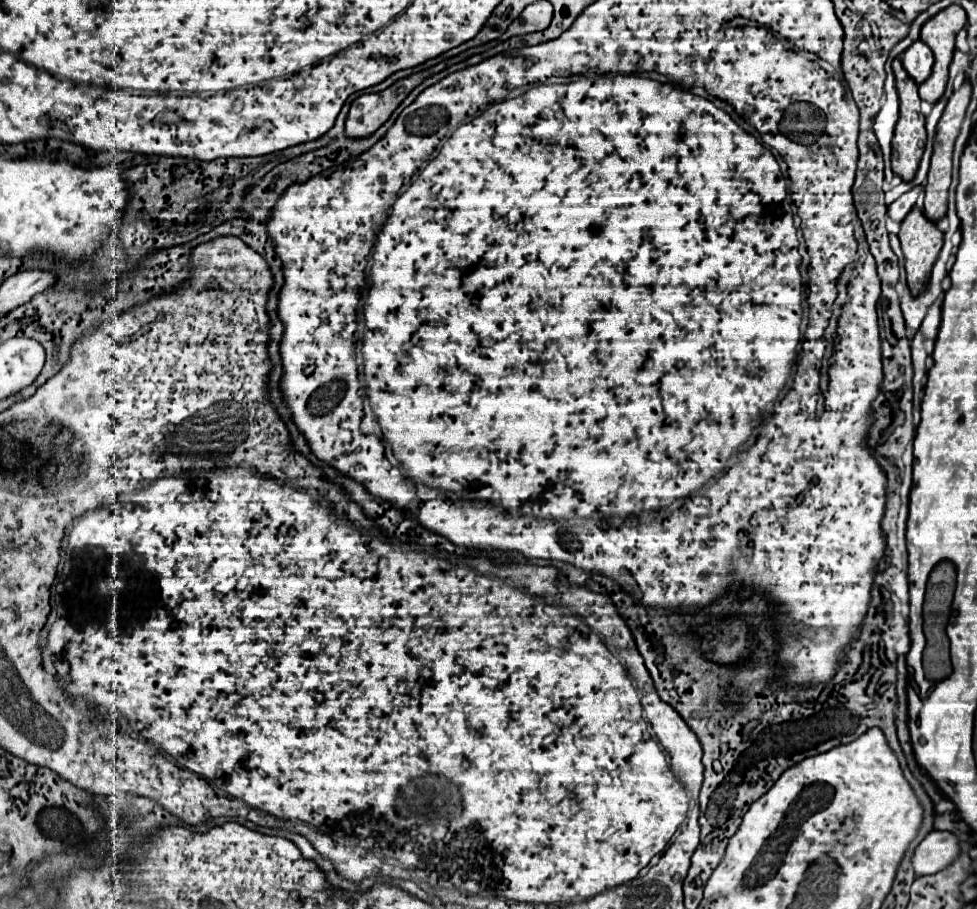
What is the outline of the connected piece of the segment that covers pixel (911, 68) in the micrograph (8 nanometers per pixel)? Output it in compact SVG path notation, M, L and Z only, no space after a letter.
M917 40L905 54L903 54L903 68L915 80L915 84L923 84L933 68L933 52L927 44Z

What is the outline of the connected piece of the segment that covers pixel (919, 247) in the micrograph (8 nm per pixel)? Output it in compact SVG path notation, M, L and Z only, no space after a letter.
M913 208L901 222L899 242L905 254L907 286L911 290L911 296L917 296L925 288L931 276L931 268L939 258L943 234L937 224L931 224L925 218L921 210Z

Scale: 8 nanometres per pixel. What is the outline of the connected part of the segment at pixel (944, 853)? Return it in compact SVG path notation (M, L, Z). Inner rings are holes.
M931 832L913 852L913 872L917 876L935 874L947 868L959 854L959 840L949 832Z

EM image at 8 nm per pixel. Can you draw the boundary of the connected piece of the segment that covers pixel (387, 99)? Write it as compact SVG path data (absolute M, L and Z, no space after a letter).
M425 72L413 74L409 78L399 80L391 88L379 94L363 94L359 96L349 110L345 122L345 134L349 138L367 138L375 134L395 112L395 108L409 96L409 92L425 80Z

